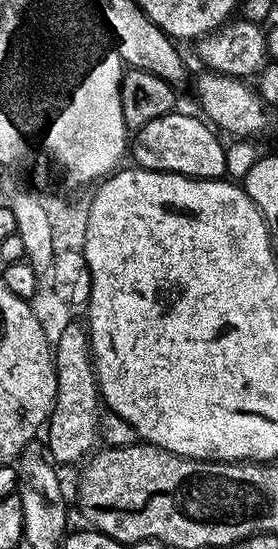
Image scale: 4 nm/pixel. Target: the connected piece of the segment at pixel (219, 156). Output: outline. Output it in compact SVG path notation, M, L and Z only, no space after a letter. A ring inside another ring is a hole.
M172 110L161 118L153 118L153 122L134 133L134 163L154 172L176 172L182 176L192 176L195 180L224 179L228 175L228 149L219 141L220 133L206 119L179 111Z

